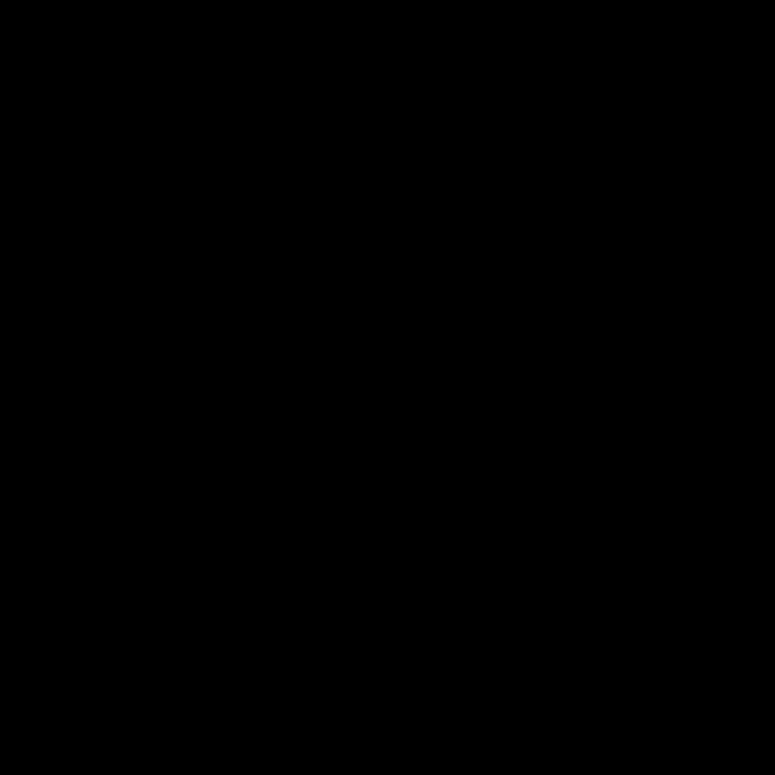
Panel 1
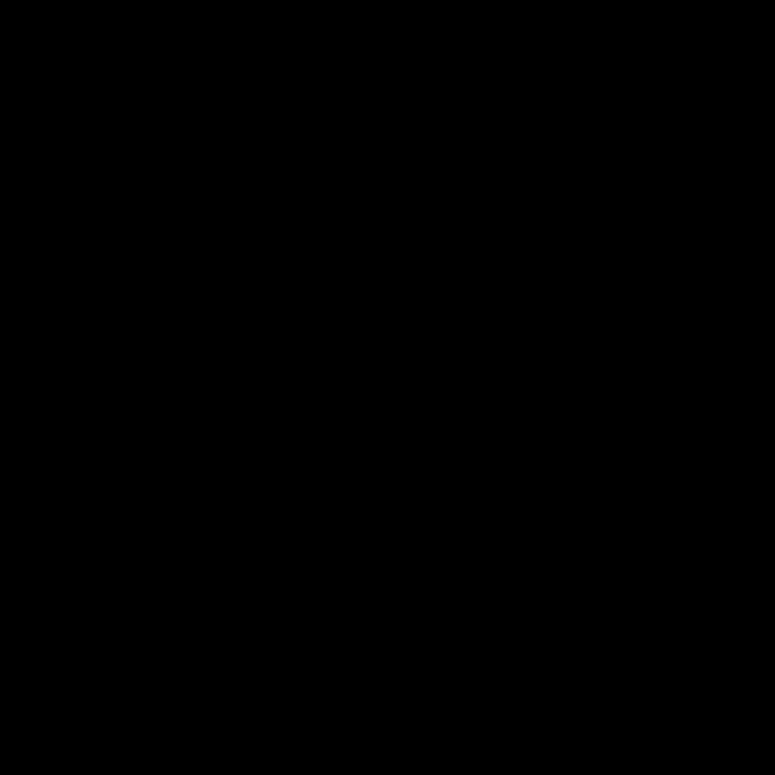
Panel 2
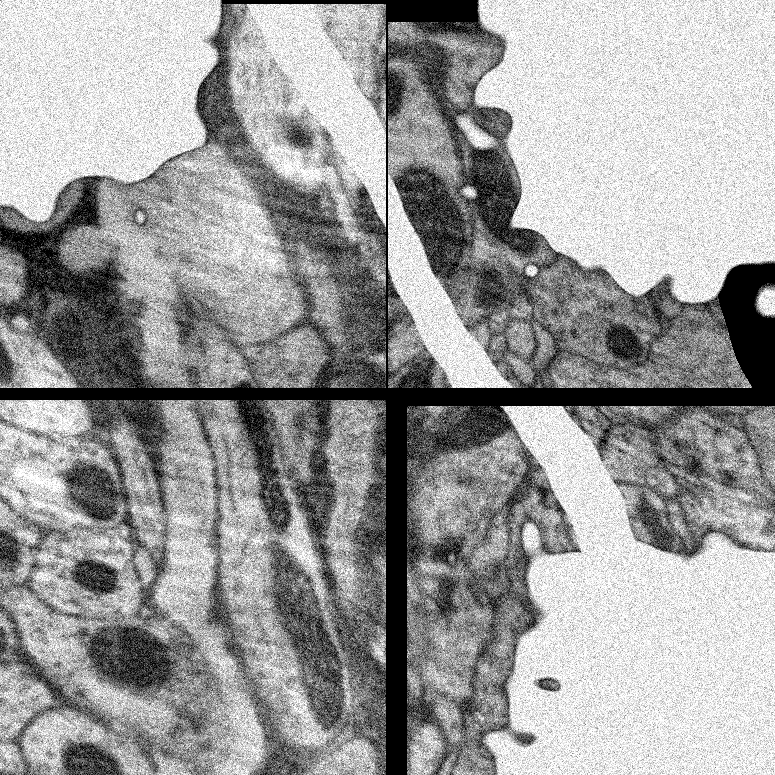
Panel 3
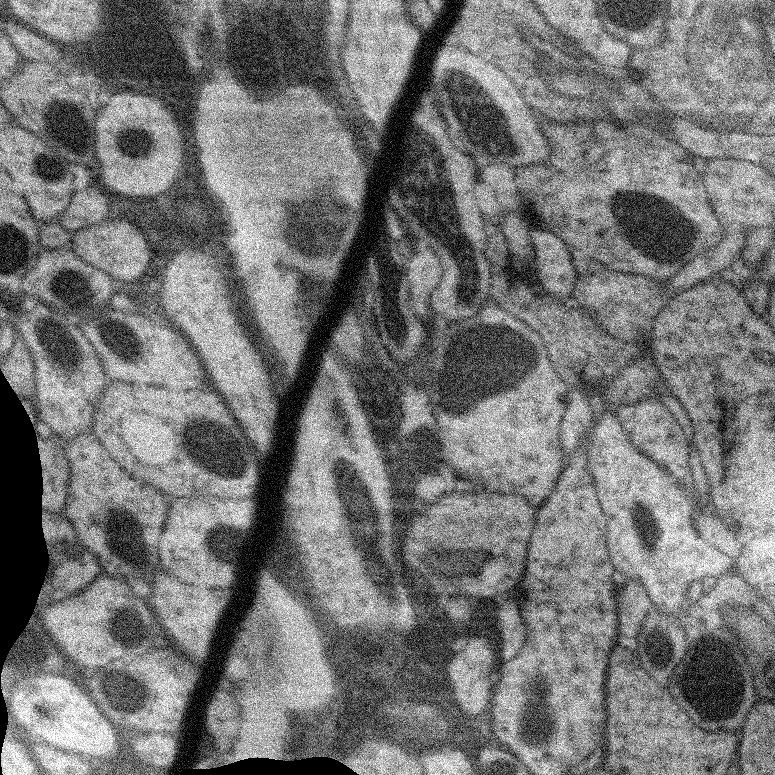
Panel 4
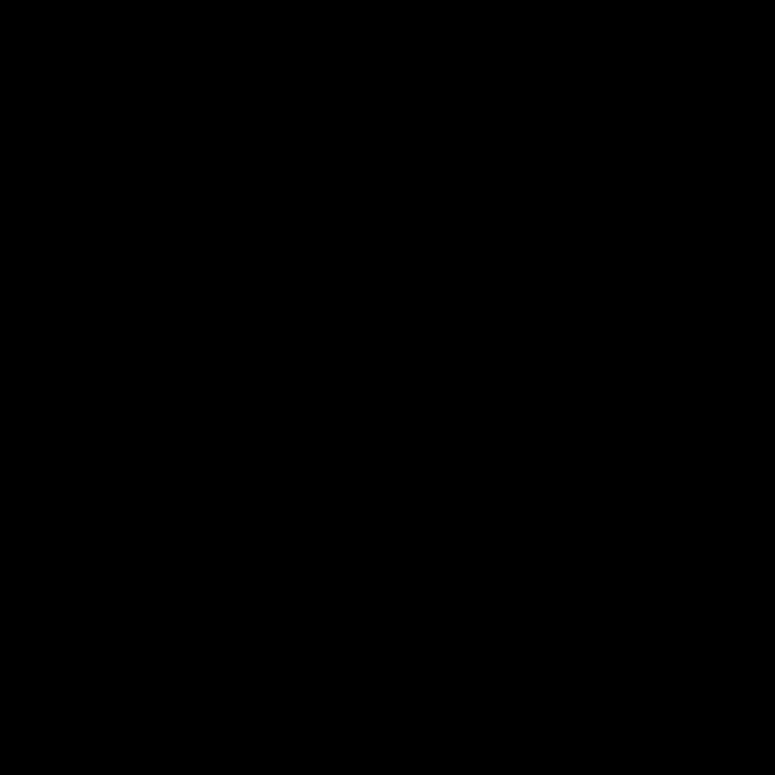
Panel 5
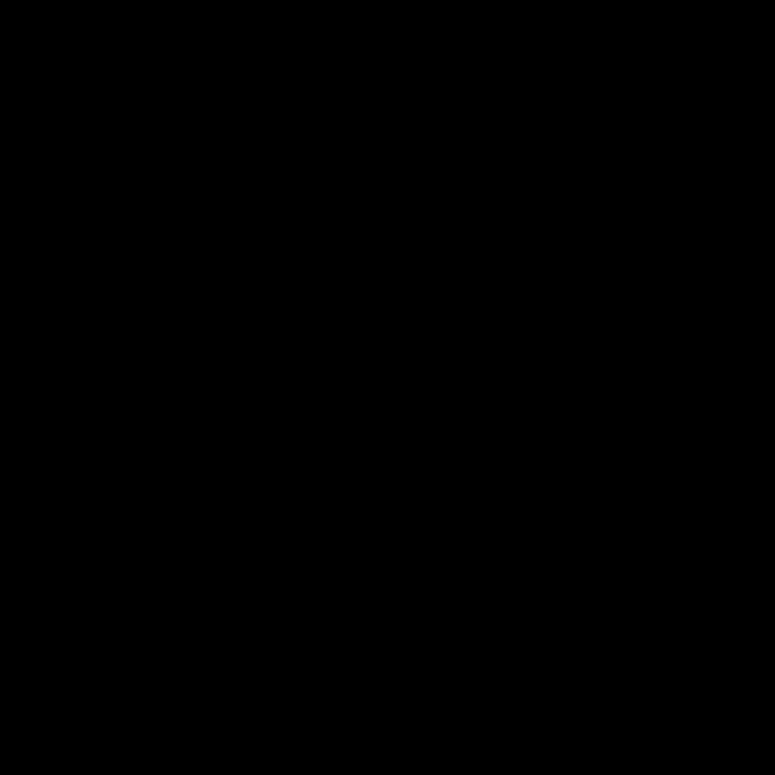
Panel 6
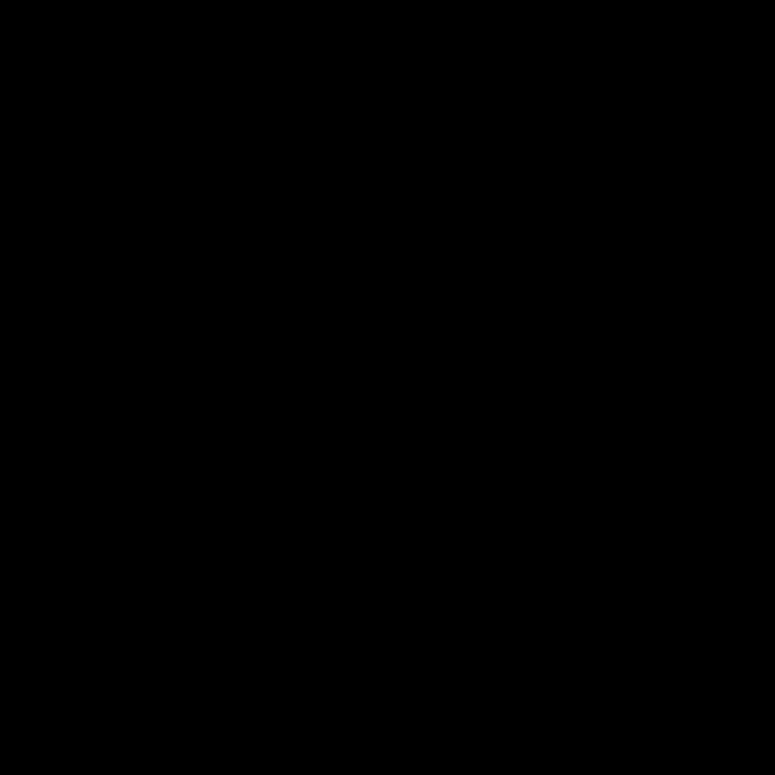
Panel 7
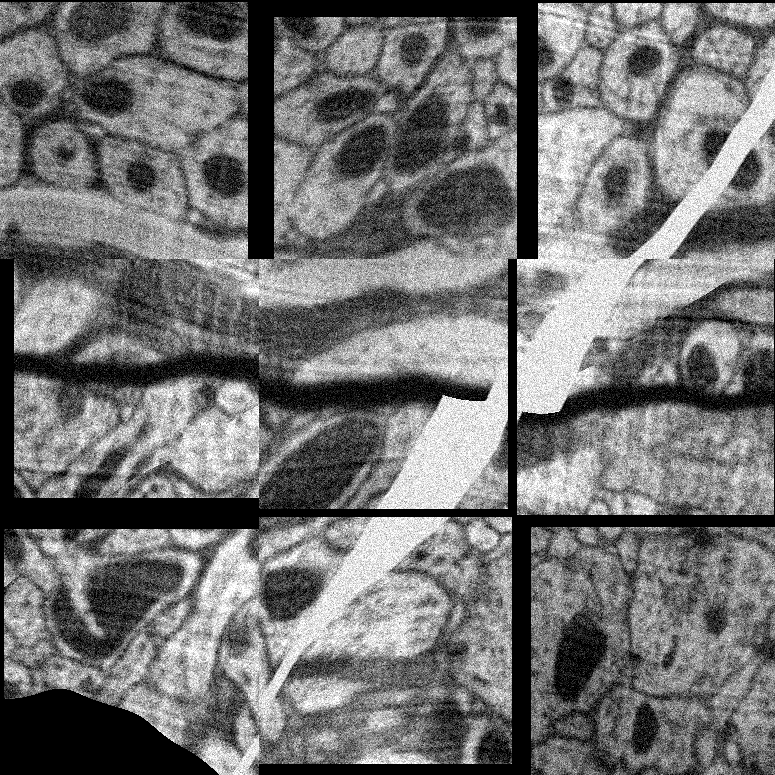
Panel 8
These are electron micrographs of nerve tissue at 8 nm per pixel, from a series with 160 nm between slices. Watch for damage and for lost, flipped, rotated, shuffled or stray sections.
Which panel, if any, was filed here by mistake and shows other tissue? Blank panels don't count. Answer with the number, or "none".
none

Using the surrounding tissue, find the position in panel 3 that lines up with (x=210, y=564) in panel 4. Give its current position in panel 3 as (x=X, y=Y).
(x=85, y=598)

